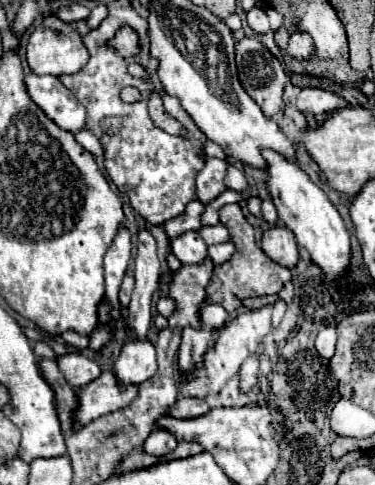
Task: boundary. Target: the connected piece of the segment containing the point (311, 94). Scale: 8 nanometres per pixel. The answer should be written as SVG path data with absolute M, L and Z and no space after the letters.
M305 87L301 89L301 93L297 95L297 109L309 117L309 119L315 119L315 117L323 117L331 111L335 111L337 107L341 107L343 101L331 93L331 91L325 91L325 89L315 89L315 87Z

